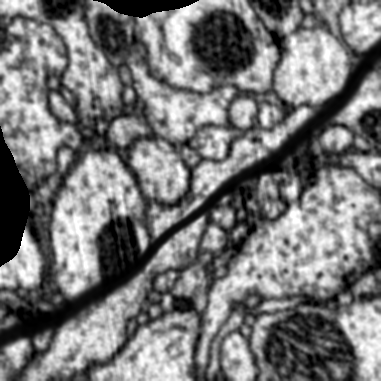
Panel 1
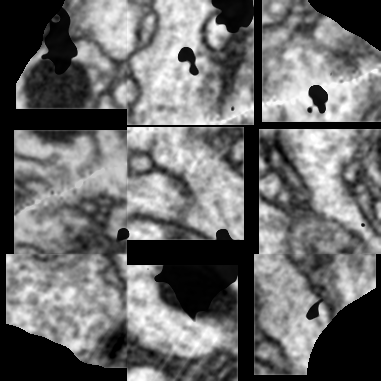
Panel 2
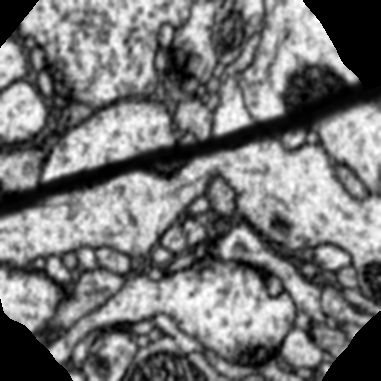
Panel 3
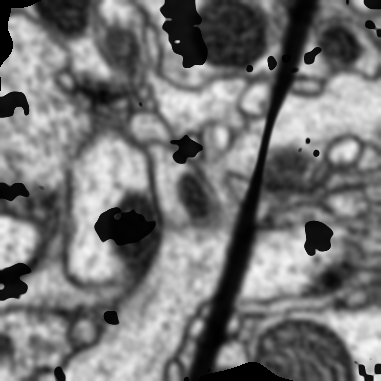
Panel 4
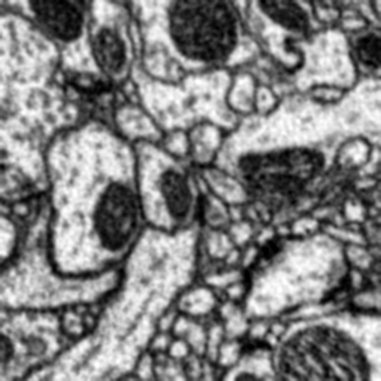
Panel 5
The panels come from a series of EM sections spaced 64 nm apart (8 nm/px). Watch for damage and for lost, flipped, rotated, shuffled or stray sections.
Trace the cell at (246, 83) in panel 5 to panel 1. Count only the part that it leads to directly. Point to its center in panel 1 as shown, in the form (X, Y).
(243, 113)

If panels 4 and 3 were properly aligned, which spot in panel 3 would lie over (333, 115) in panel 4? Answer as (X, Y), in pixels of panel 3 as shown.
(353, 229)

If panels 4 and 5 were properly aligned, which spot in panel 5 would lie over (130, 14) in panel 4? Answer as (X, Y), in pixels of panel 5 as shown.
(116, 9)

